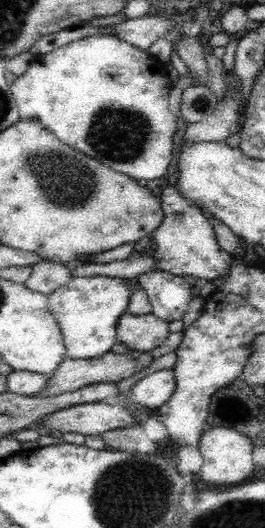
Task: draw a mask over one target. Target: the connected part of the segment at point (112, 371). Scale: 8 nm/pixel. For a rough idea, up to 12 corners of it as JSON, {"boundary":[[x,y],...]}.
{"boundary":[[150,353],[66,358],[35,400],[96,382],[129,378],[153,361]]}

